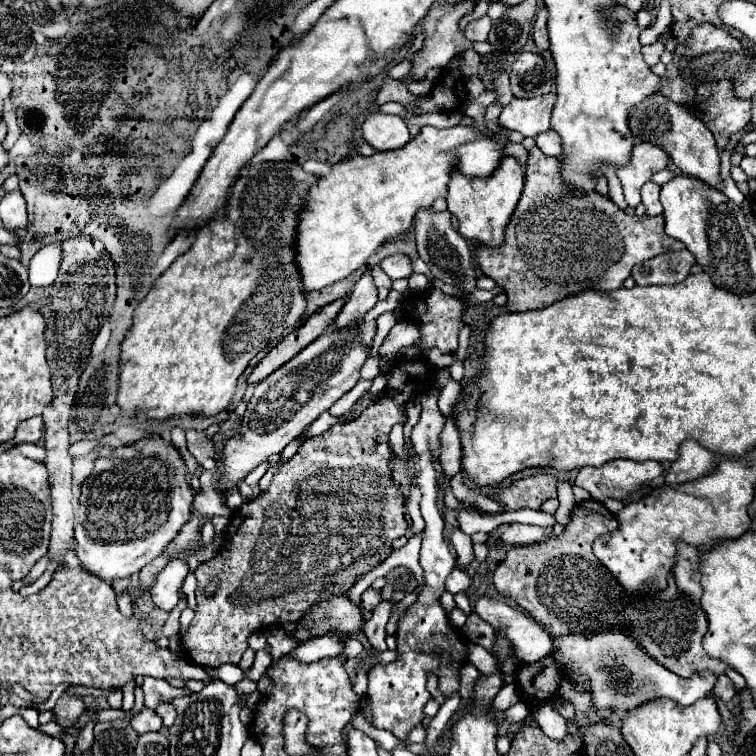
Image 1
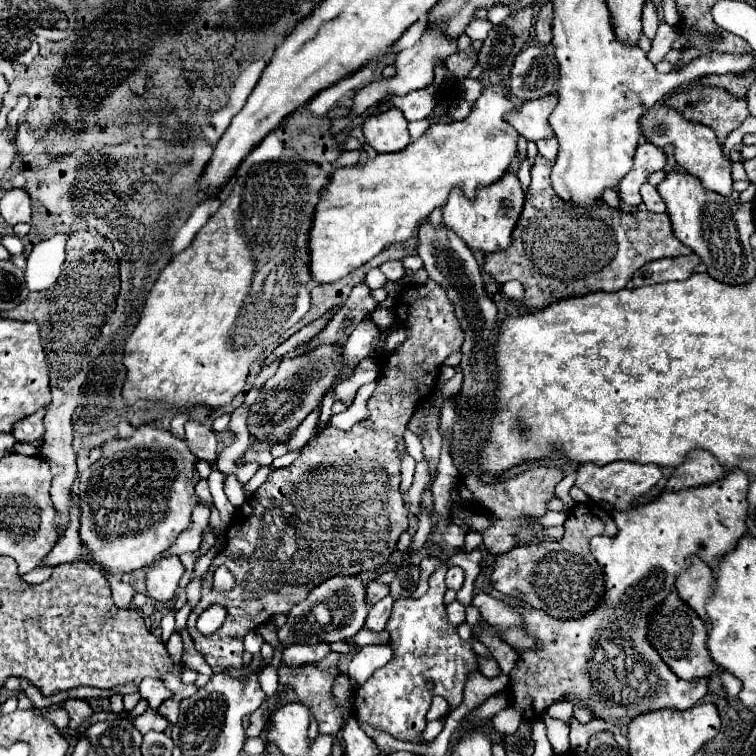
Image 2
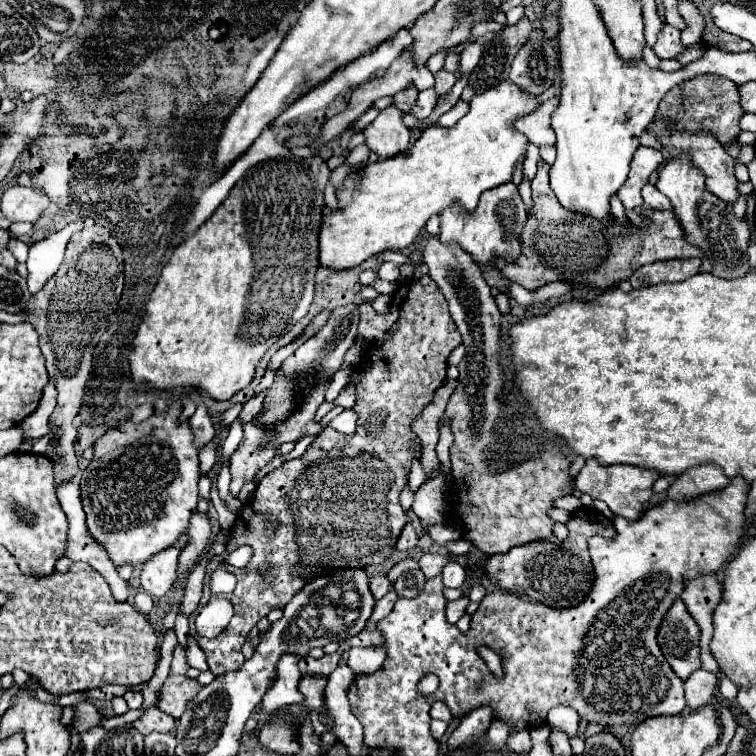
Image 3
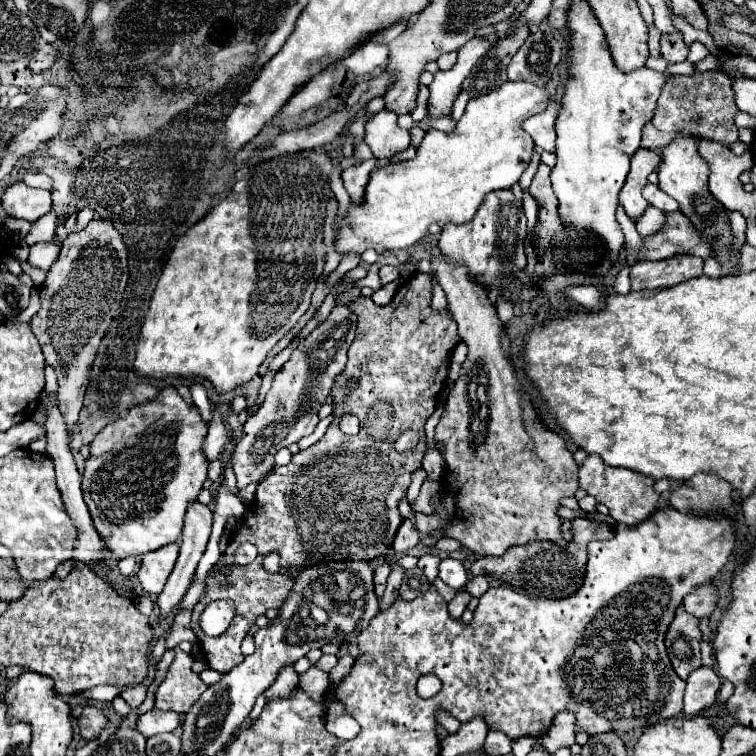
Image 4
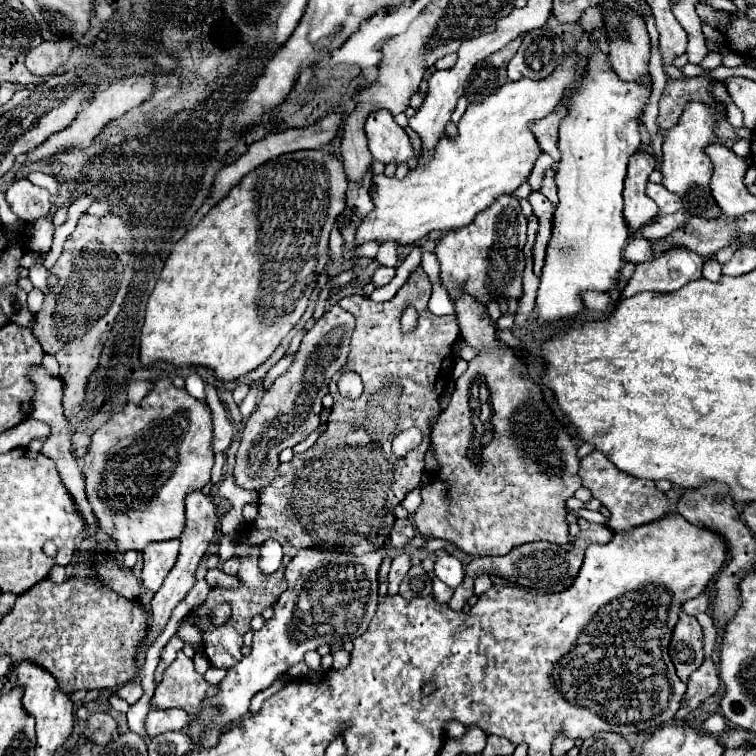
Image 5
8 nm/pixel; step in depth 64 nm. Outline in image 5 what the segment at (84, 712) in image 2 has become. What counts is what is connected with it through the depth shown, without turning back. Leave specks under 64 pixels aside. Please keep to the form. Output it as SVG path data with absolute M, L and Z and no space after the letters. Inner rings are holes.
M98 712L98 714L90 714L86 720L86 736L94 742L94 744L108 744L114 738L114 730L118 730L116 720L106 714L106 712Z

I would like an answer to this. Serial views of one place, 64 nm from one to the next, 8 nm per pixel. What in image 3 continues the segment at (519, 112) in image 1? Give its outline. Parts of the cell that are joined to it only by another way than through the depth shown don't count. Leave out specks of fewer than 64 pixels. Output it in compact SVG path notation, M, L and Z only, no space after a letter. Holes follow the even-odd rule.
M558 96L544 100L538 110L516 120L516 128L520 128L520 132L526 134L528 140L540 148L542 146L554 146L556 134L552 132L550 118L552 118L552 112L556 110L556 106L558 106Z

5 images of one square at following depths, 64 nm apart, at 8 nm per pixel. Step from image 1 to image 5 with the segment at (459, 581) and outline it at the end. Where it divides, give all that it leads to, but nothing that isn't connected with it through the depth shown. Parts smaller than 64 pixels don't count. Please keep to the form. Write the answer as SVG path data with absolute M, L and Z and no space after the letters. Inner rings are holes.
M442 556L442 558L436 558L436 566L434 566L434 574L444 582L448 584L450 588L456 588L456 584L462 582L464 578L464 568L462 568L462 562L454 556Z

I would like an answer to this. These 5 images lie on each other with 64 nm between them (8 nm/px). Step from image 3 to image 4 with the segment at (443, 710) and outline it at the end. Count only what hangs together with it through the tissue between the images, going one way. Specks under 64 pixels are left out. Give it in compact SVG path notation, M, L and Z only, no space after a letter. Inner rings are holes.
M440 712L436 718L438 718L438 722L448 730L448 734L456 734L456 730L460 728L460 722L458 722L454 716L446 714L446 712Z

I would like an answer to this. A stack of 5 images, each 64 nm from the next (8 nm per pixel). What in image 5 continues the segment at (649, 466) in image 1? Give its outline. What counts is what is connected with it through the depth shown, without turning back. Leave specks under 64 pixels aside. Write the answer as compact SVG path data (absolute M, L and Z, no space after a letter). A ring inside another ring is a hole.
M598 450L590 452L588 456L584 456L580 460L580 478L582 478L582 484L586 488L590 488L592 496L596 500L600 500L602 506L608 508L610 518L608 518L606 526L612 532L628 532L630 528L636 528L636 526L642 526L642 524L650 524L650 522L660 520L660 518L670 514L670 500L666 498L664 492L660 492L656 488L654 480L634 478L630 474L624 474L624 472L616 470L610 464L610 460Z

